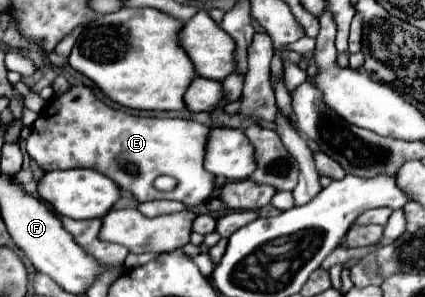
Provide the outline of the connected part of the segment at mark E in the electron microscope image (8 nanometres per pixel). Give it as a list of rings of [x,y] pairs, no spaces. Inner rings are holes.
[[[71,86],[63,96],[51,98],[47,108],[39,112],[31,136],[27,138],[27,152],[43,172],[93,168],[113,178],[139,202],[167,198],[195,206],[209,200],[215,180],[213,174],[203,168],[207,132],[207,126],[193,120],[131,116],[113,110],[97,100],[91,88]],[[161,174],[177,178],[179,184],[173,192],[157,192],[153,188],[153,180]]]

